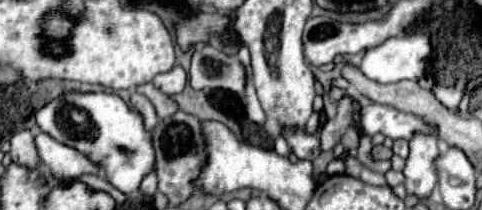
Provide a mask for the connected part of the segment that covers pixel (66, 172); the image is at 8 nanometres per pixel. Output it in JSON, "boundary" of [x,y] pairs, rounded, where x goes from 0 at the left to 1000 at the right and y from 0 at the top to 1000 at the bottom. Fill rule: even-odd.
{"boundary":[[[79,633],[71,652],[79,738],[100,805],[100,824],[129,862],[129,852],[162,852],[178,824],[203,824],[207,805],[170,729],[162,729],[154,700],[129,690],[116,662],[108,662],[95,633]]]}

